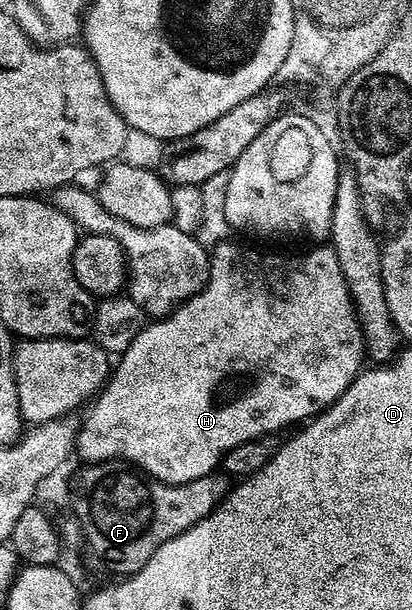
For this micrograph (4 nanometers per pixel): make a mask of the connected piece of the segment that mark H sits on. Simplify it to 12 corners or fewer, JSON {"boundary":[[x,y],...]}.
{"boundary":[[234,239],[146,324],[77,456],[169,485],[364,368],[333,248]]}

